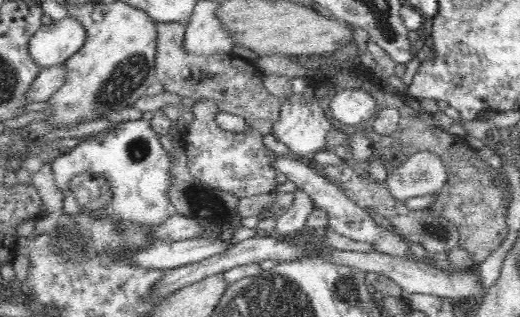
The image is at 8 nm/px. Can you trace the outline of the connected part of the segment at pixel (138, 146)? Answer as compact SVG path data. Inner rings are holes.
M140 118L116 123L114 128L115 130L109 132L83 138L79 145L52 162L54 179L64 194L64 216L86 212L71 193L69 182L81 172L90 172L96 176L104 176L109 181L113 193L111 204L107 208L90 211L91 217L111 217L120 224L135 223L145 227L154 227L166 222L173 213L167 192L171 186L171 159L161 145L160 136L151 127L151 121Z

